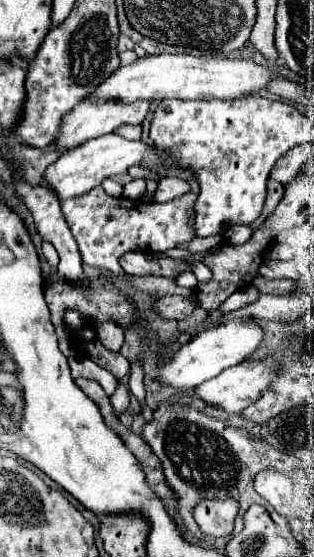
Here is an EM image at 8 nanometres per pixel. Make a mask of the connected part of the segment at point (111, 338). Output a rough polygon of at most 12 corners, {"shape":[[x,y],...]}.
{"shape":[[114,322],[96,324],[96,336],[118,352],[124,332]]}

